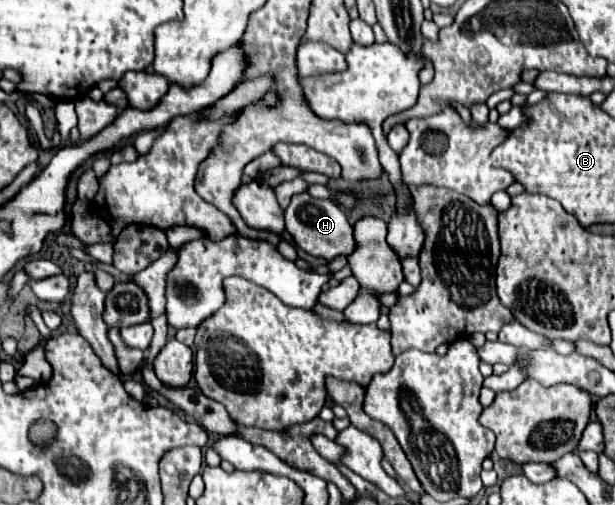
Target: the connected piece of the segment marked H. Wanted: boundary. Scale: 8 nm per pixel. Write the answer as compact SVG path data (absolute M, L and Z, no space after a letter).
M309 193L293 195L285 209L285 231L293 237L295 245L309 255L325 257L327 261L335 259L337 255L349 255L355 249L353 227L347 221L345 211L333 203L331 199L317 199Z

